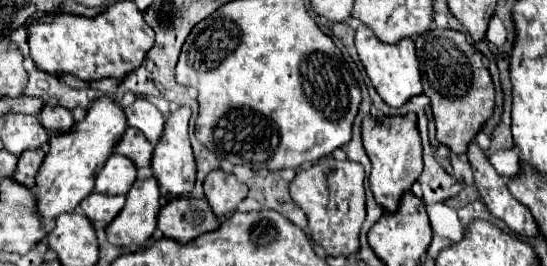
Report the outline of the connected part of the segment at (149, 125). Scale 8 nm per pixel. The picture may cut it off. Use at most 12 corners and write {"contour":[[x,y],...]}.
{"contour":[[145,98],[125,108],[127,124],[155,146],[165,116]]}

